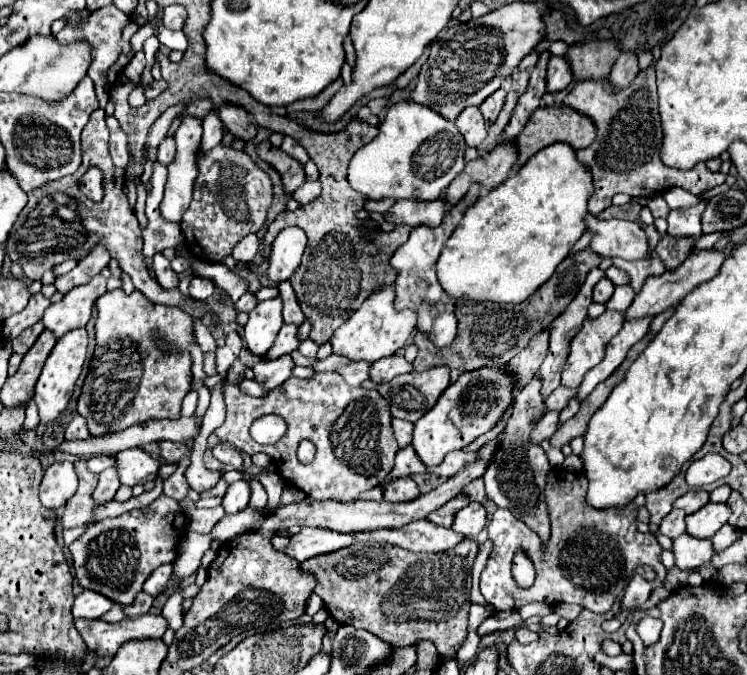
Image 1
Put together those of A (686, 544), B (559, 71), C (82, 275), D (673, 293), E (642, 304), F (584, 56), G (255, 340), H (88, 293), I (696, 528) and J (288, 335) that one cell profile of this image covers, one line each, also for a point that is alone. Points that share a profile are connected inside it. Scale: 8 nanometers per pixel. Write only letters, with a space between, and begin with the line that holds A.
A
B
C
D E
F
G
H
I
J

